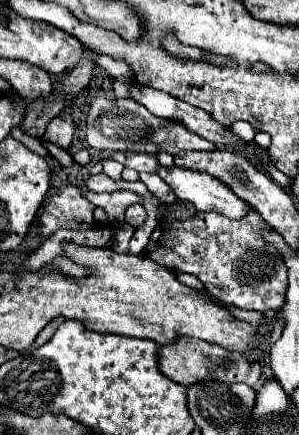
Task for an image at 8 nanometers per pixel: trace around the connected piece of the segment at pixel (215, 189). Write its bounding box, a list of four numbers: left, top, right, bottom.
[159,165,253,221]

